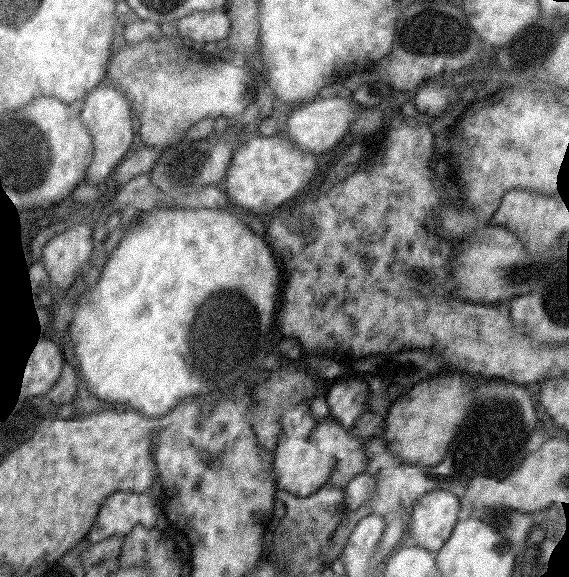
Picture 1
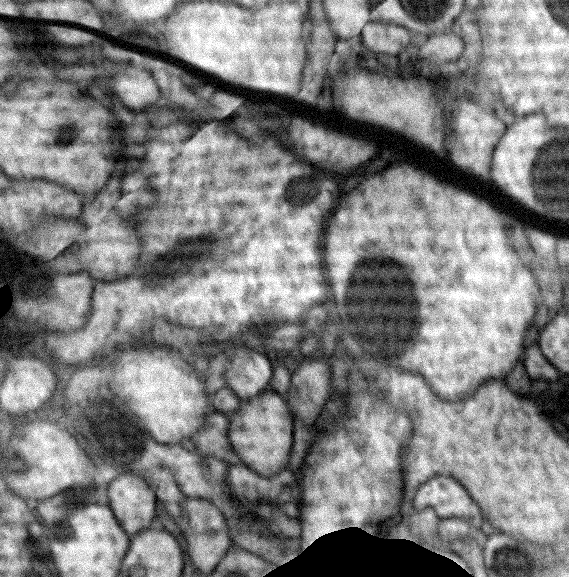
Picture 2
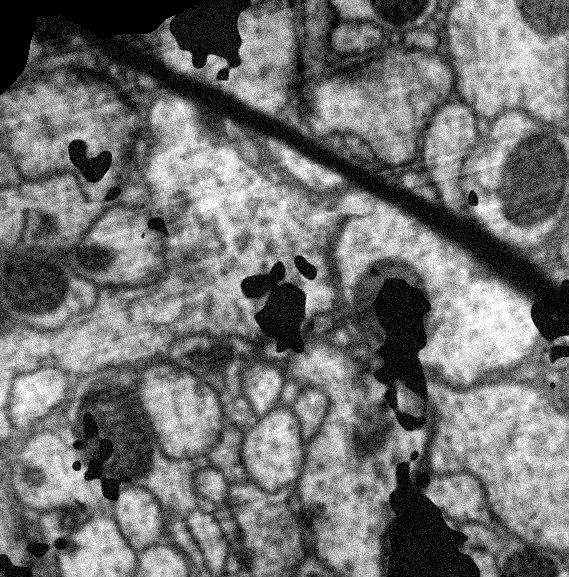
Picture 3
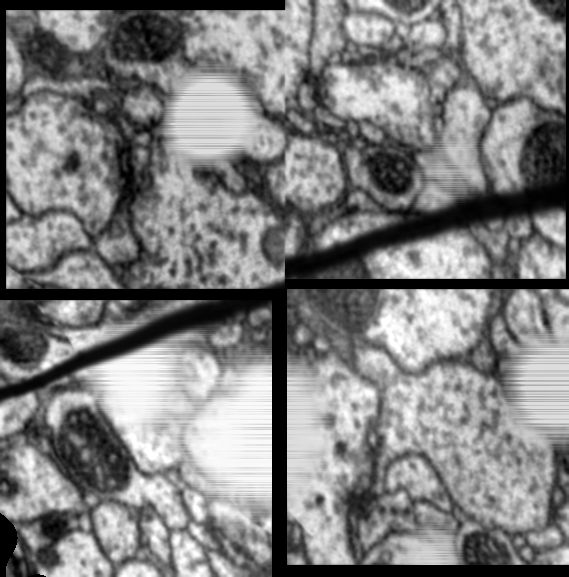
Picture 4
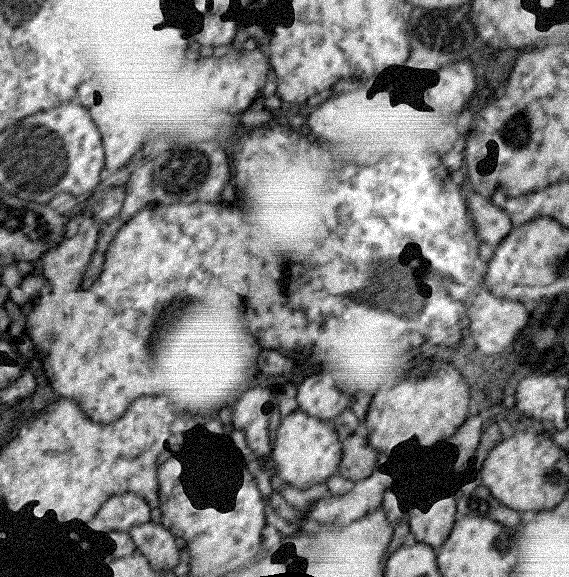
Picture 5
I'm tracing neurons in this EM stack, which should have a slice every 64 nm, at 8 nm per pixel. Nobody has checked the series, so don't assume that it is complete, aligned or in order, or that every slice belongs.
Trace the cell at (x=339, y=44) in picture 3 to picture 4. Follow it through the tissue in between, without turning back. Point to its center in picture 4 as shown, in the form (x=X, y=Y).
(x=362, y=29)

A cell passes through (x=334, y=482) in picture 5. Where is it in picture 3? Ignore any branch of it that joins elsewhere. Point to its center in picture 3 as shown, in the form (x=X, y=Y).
(x=209, y=482)

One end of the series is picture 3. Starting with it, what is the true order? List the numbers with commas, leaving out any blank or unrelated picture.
3, 1, 4, 2, 5

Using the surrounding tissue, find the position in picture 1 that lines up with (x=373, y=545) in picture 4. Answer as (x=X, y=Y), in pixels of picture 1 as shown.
(x=166, y=576)

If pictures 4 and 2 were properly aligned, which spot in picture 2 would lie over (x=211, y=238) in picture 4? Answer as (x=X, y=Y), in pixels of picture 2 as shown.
(x=232, y=191)

